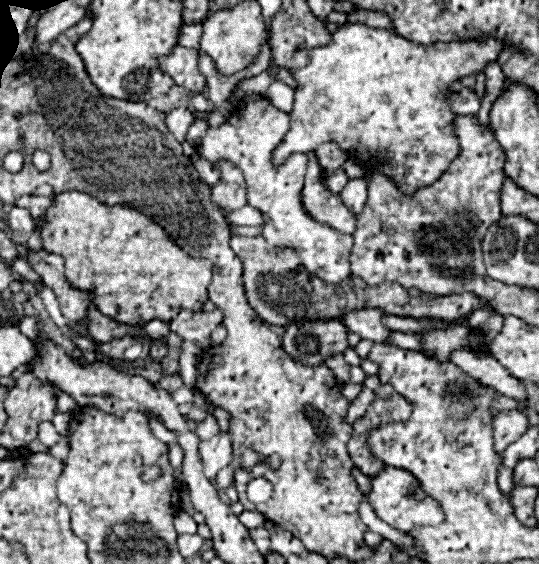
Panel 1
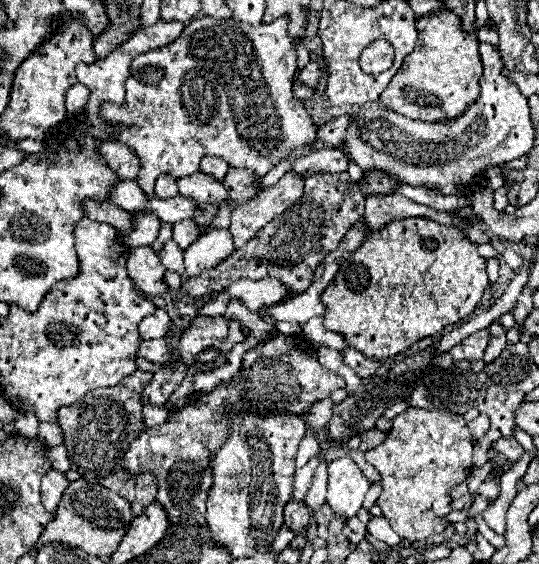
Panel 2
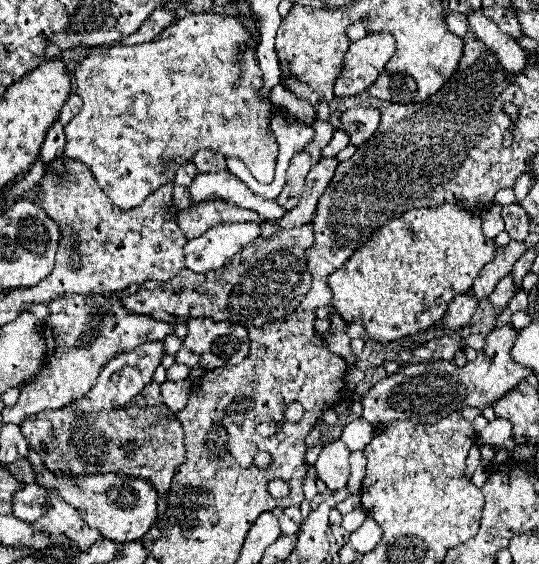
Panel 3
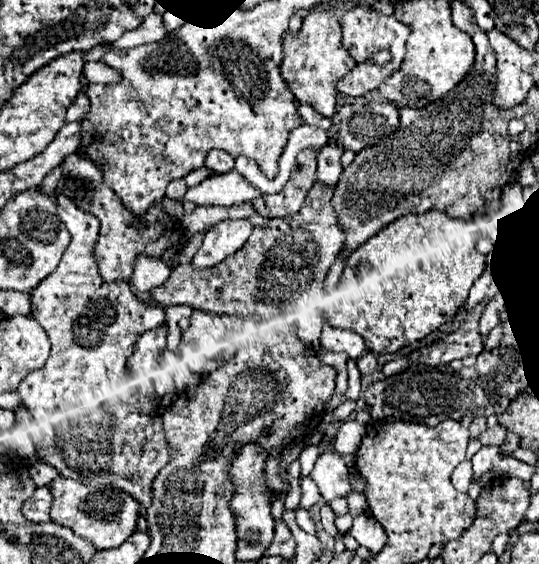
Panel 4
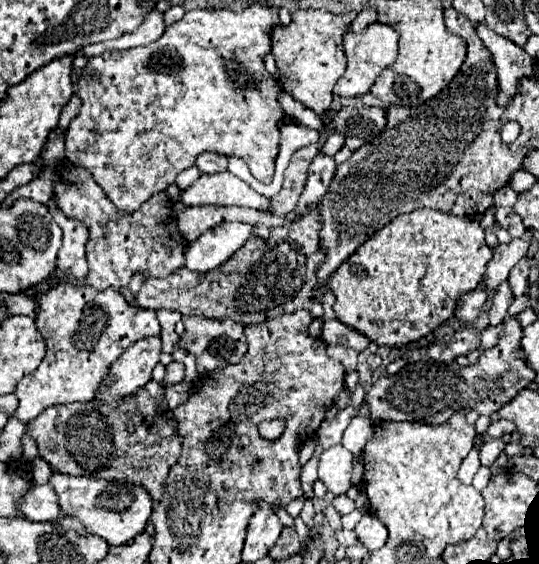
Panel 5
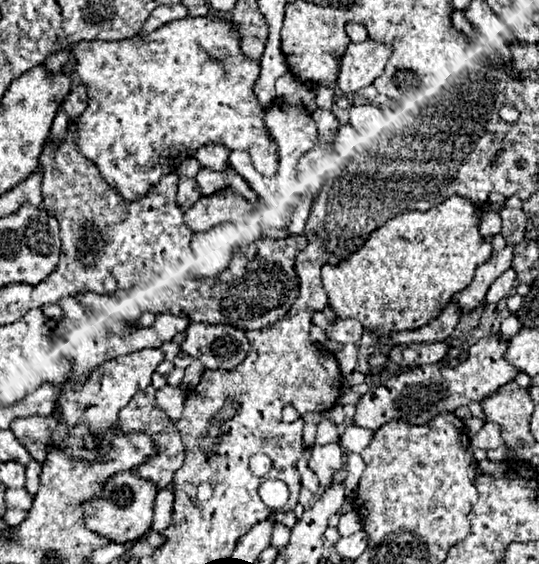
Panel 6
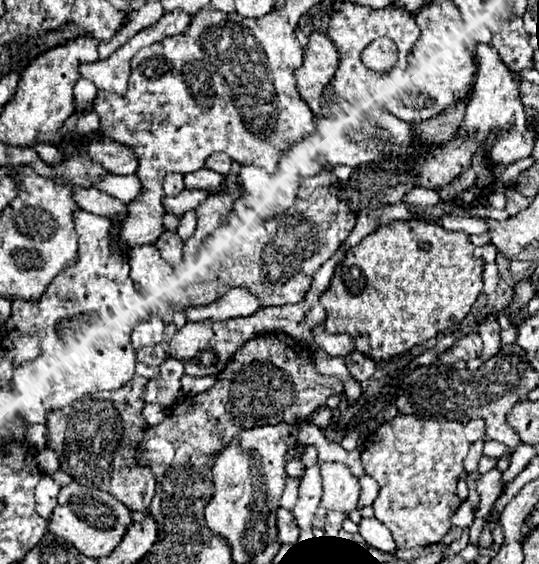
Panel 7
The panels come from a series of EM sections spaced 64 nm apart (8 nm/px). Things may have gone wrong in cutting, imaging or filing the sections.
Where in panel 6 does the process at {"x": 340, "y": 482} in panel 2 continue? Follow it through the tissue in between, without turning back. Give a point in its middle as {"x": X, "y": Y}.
{"x": 323, "y": 461}

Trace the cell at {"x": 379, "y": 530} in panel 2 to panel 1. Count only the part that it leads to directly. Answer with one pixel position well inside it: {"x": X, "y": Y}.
{"x": 190, "y": 546}

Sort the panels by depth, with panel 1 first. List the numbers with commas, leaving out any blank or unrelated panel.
1, 6, 3, 5, 4, 7, 2

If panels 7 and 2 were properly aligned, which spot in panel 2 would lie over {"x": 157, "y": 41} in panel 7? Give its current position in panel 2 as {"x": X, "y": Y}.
{"x": 152, "y": 45}

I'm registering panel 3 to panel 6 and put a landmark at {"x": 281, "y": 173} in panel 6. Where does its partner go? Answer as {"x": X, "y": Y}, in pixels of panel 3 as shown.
{"x": 276, "y": 176}

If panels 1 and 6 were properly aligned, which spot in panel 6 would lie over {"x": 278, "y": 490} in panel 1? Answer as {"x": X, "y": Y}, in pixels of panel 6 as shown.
{"x": 256, "y": 493}

